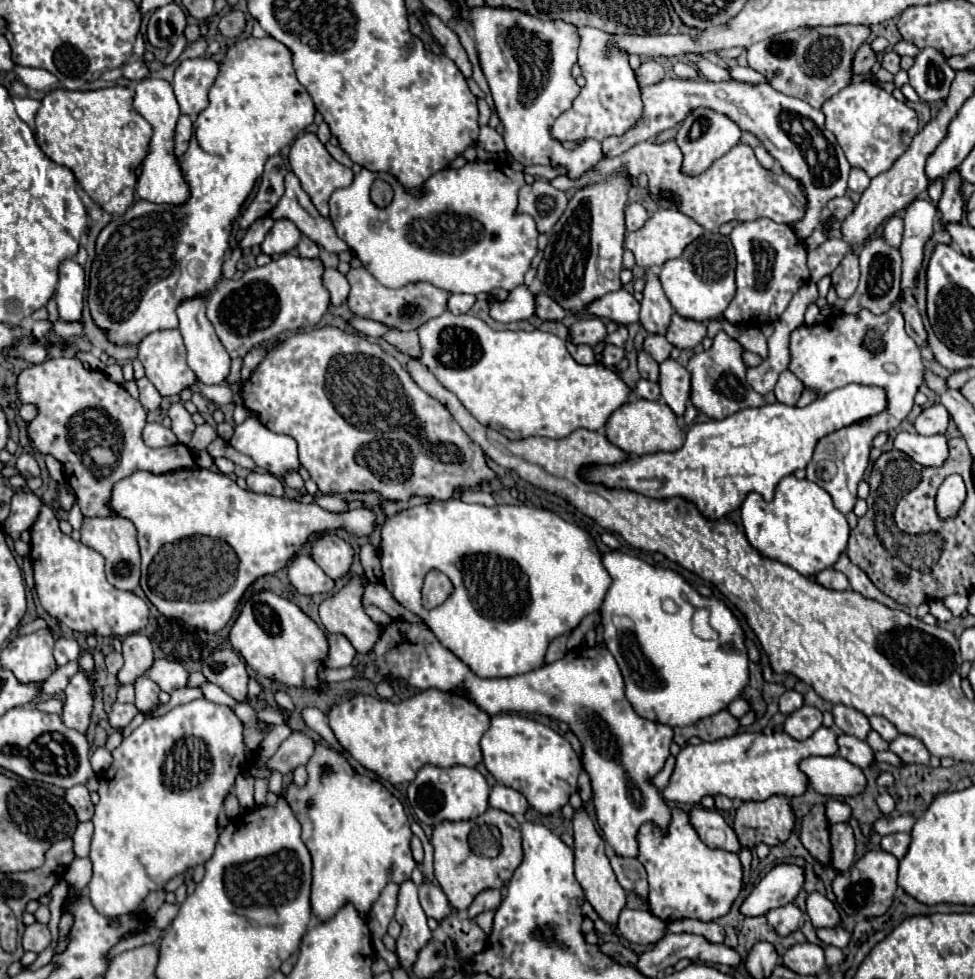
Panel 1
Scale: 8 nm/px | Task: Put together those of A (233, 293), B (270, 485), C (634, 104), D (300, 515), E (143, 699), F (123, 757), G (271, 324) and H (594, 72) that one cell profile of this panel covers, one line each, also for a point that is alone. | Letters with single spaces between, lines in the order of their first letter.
A G
B
C H
D
E
F

